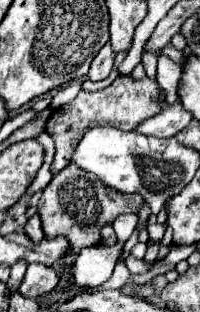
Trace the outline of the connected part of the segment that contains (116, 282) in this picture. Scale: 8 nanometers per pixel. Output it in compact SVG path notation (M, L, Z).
M116 264L116 268L114 268L114 274L112 274L112 278L110 278L108 282L104 282L102 286L90 288L88 292L98 292L98 290L110 290L110 288L122 288L122 286L124 286L124 284L128 282L128 278L130 278L130 272L126 272L124 264Z

